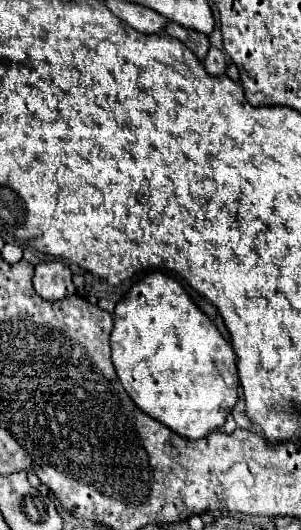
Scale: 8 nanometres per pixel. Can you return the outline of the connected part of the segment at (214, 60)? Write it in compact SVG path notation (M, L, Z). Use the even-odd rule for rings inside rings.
M210 48L206 60L204 60L204 68L208 74L212 76L220 76L226 72L226 60L224 60L224 54L218 50L218 48Z

